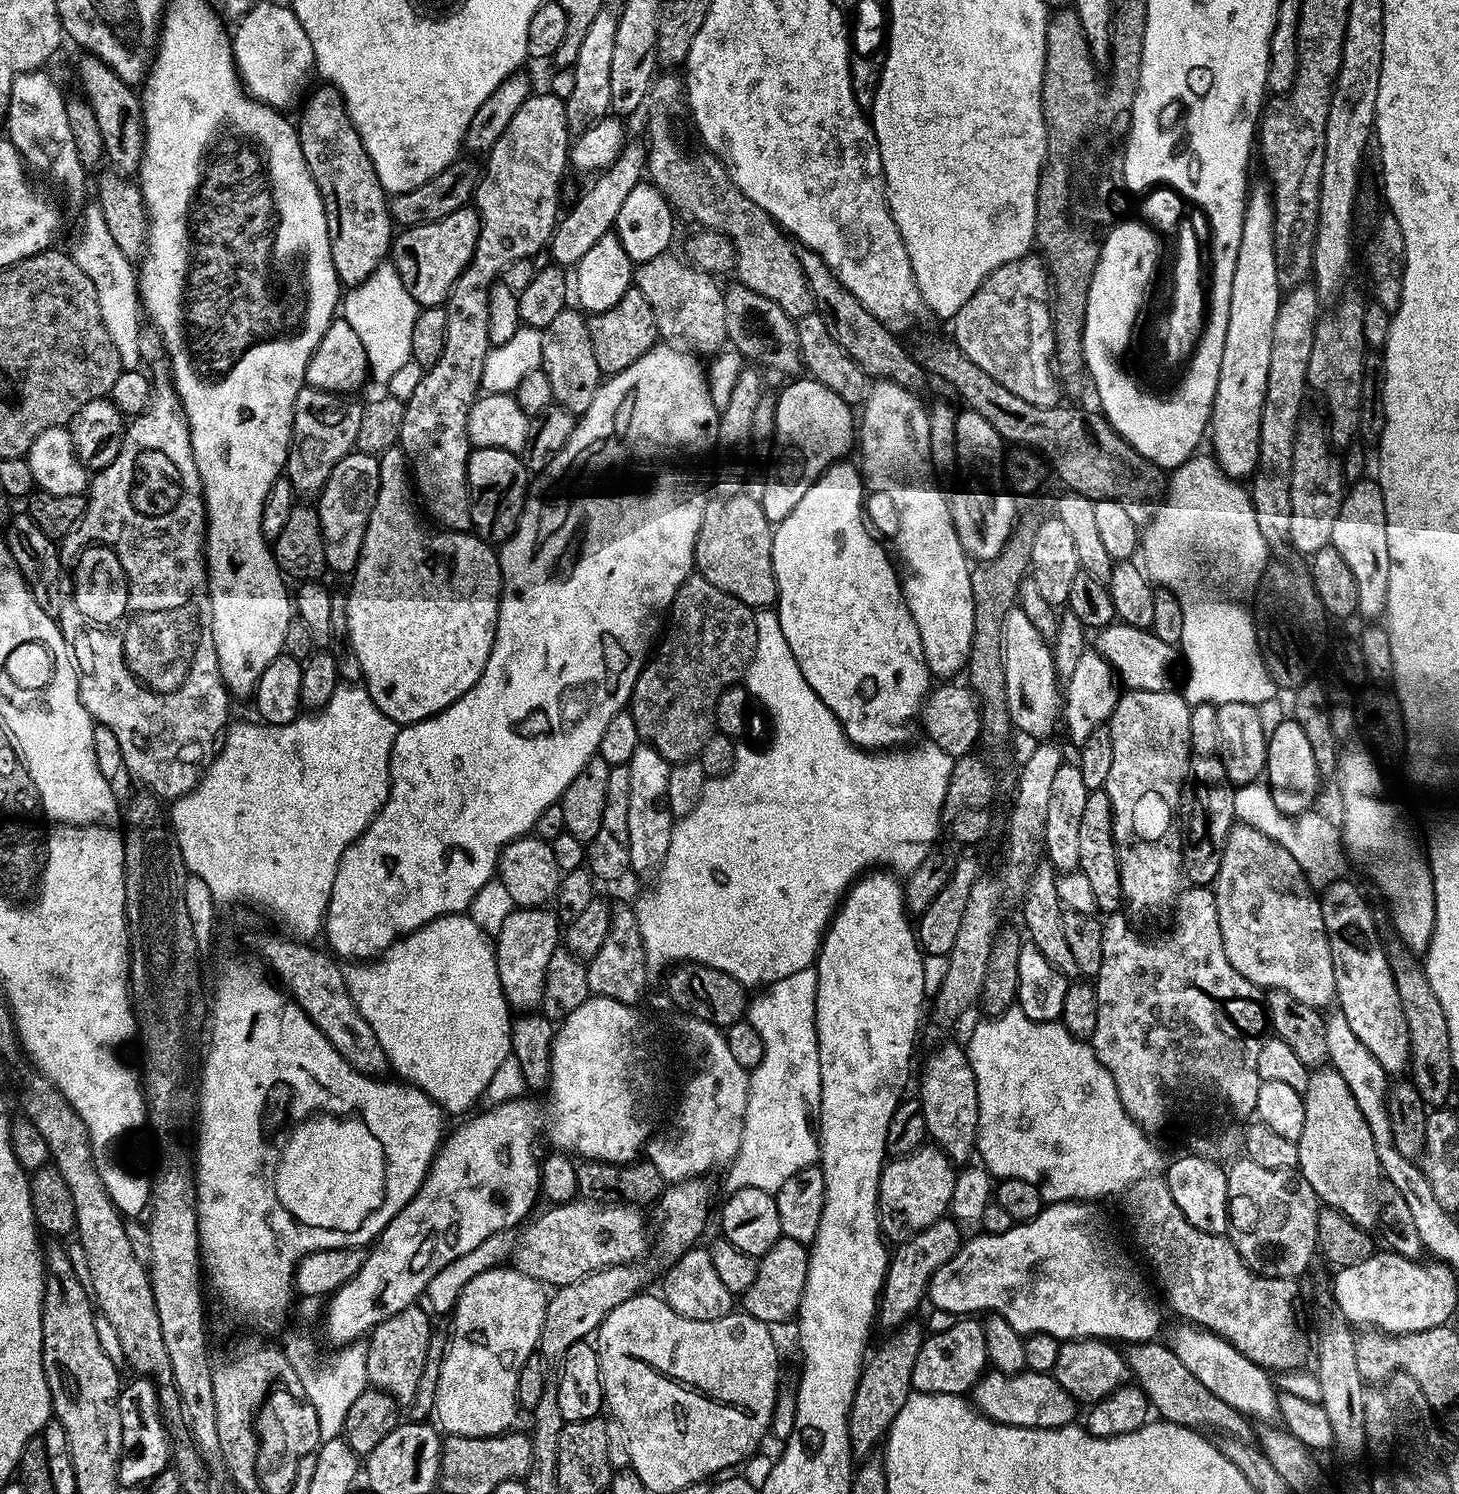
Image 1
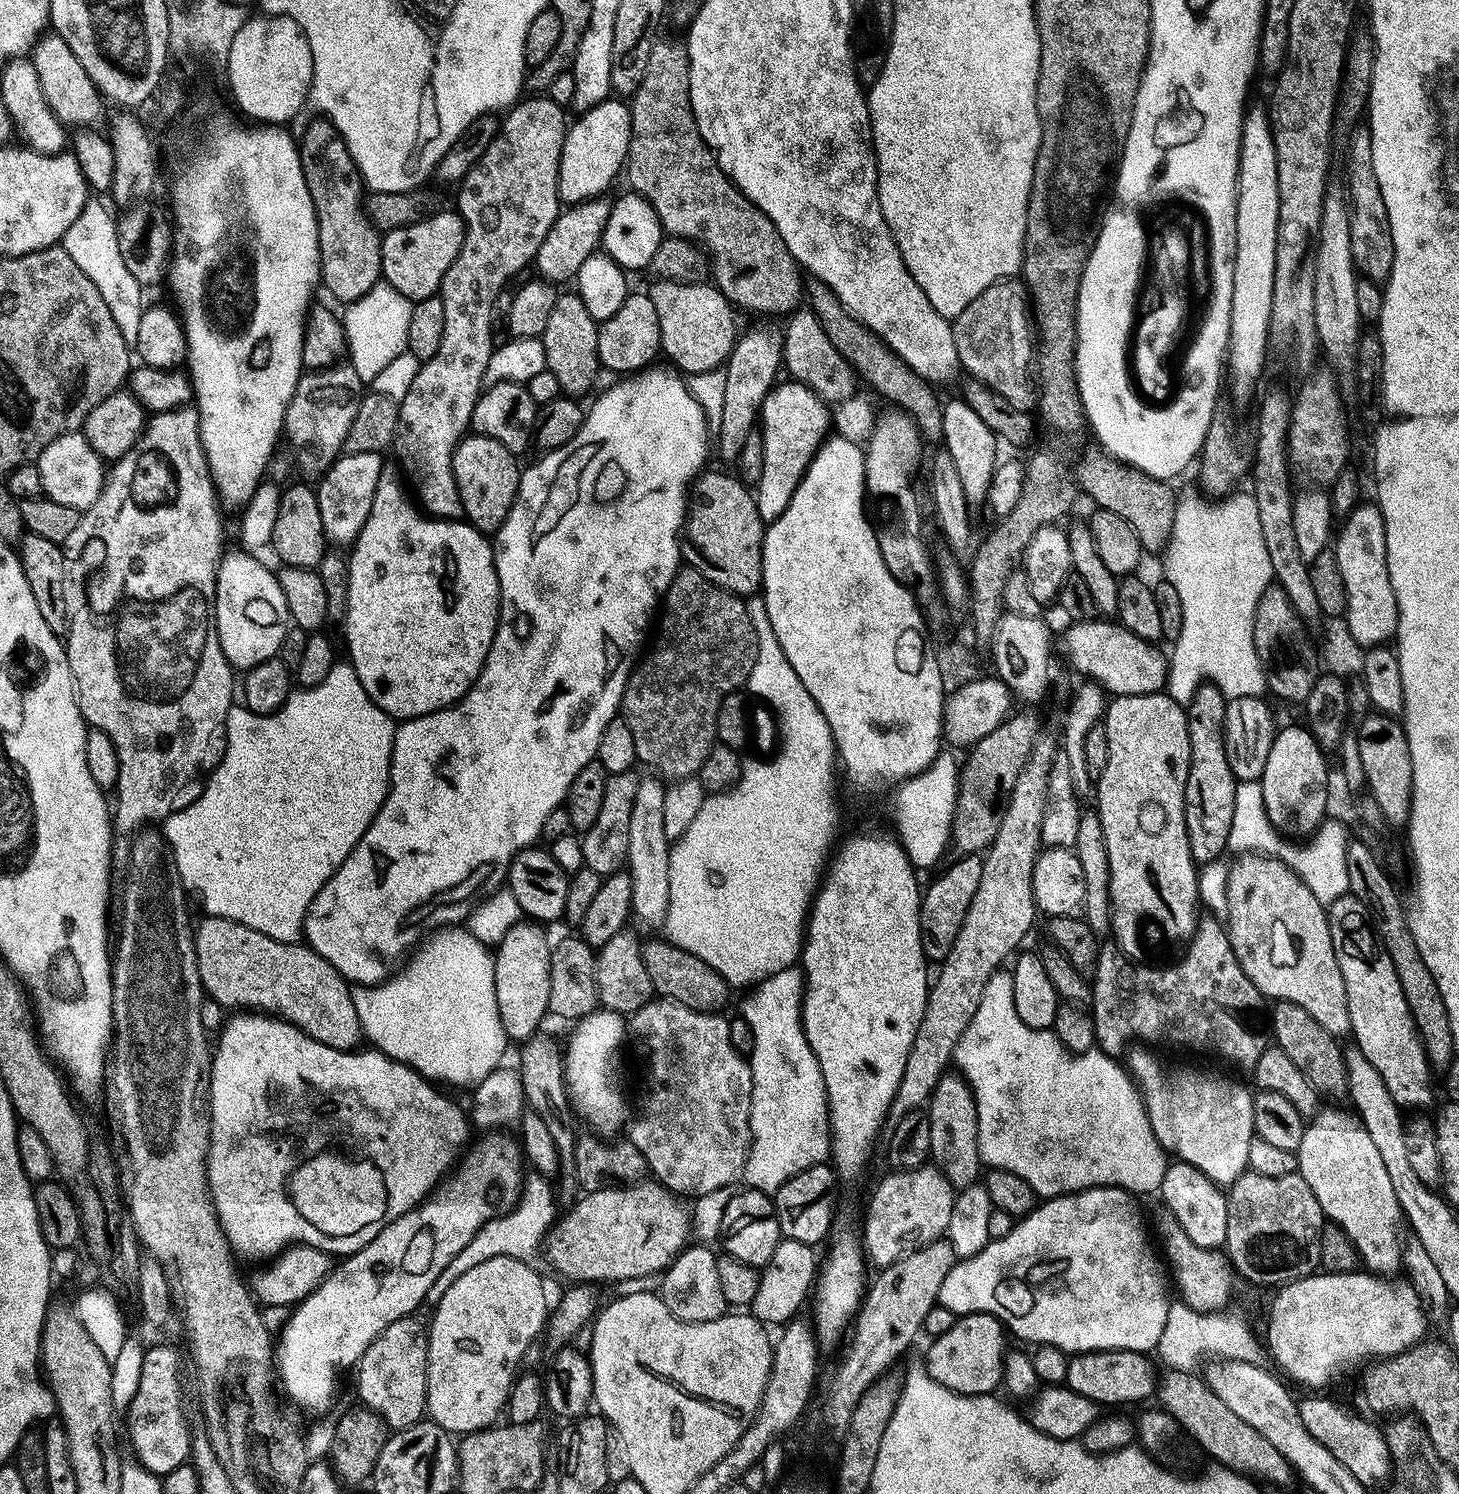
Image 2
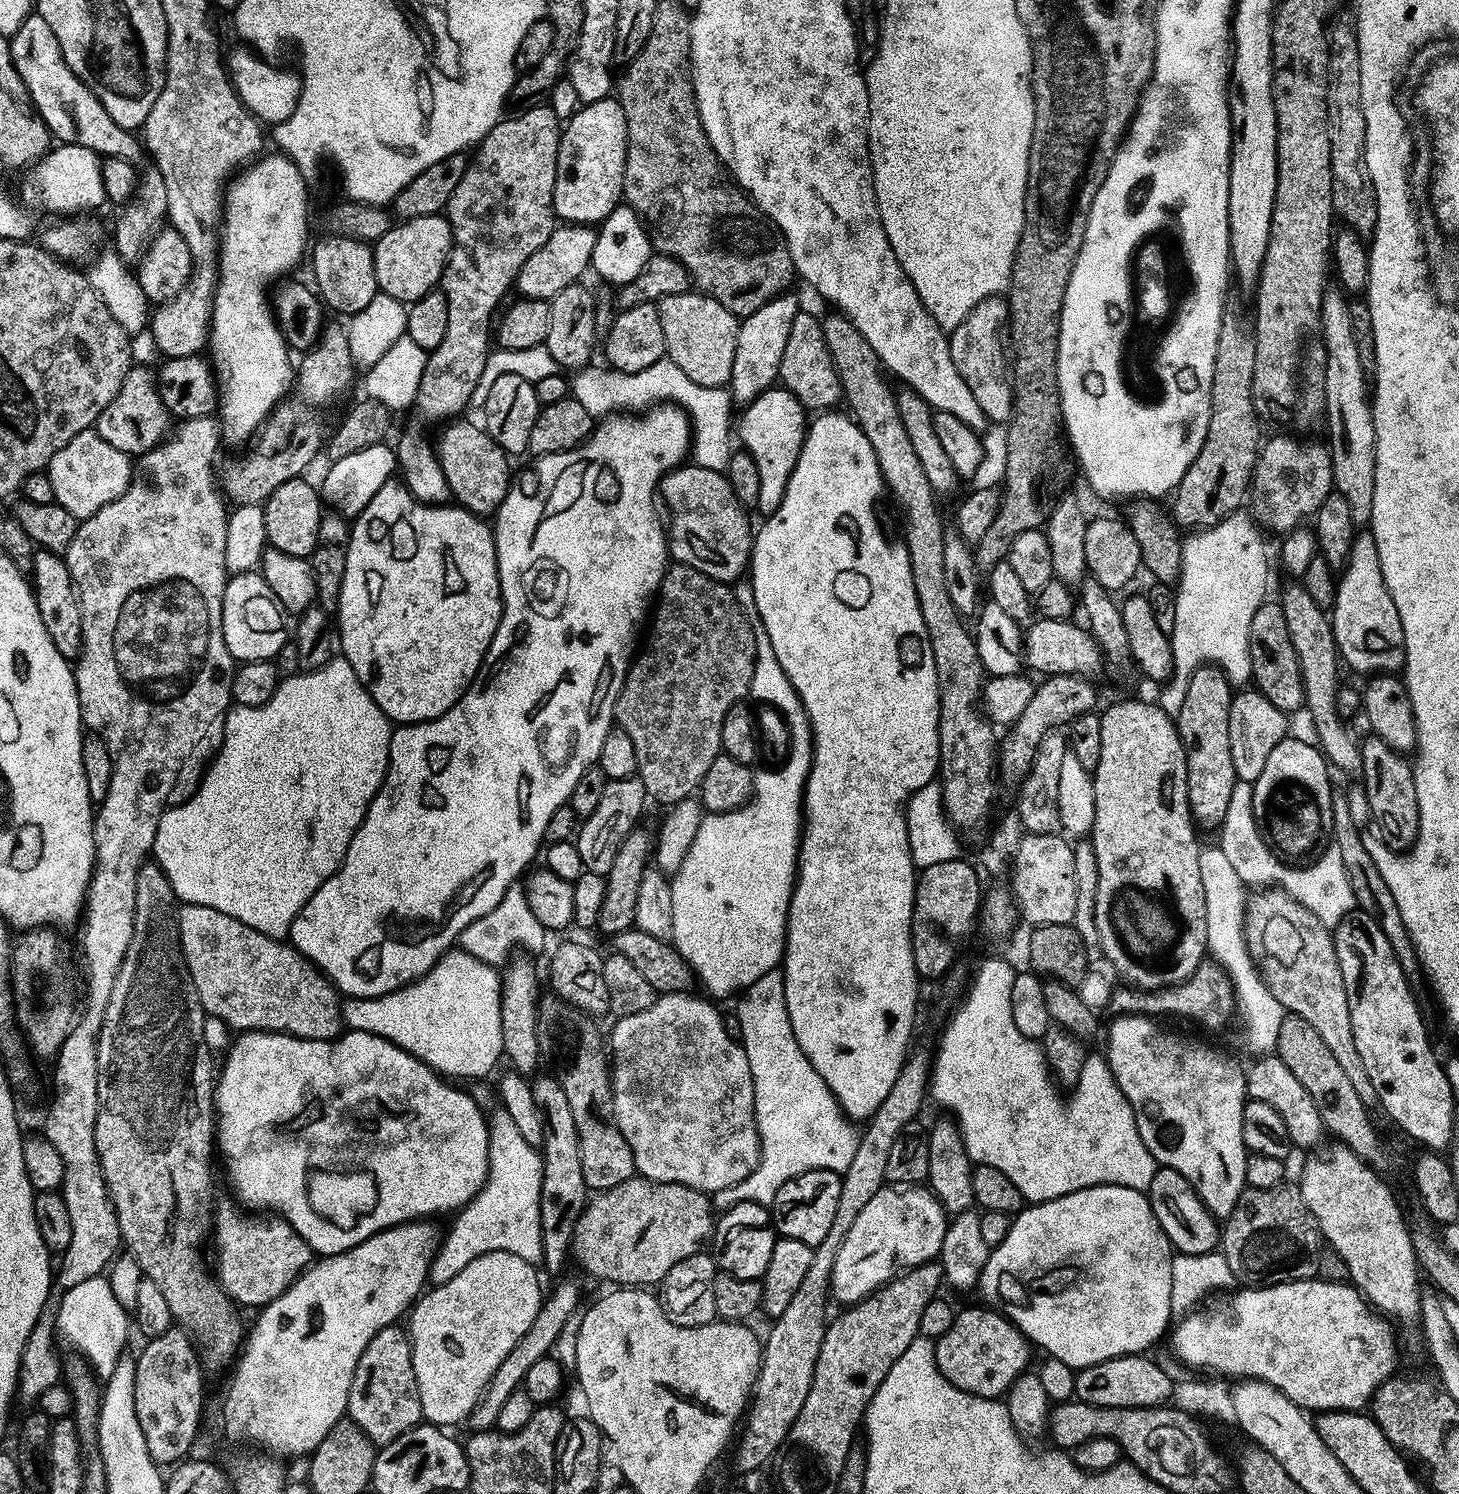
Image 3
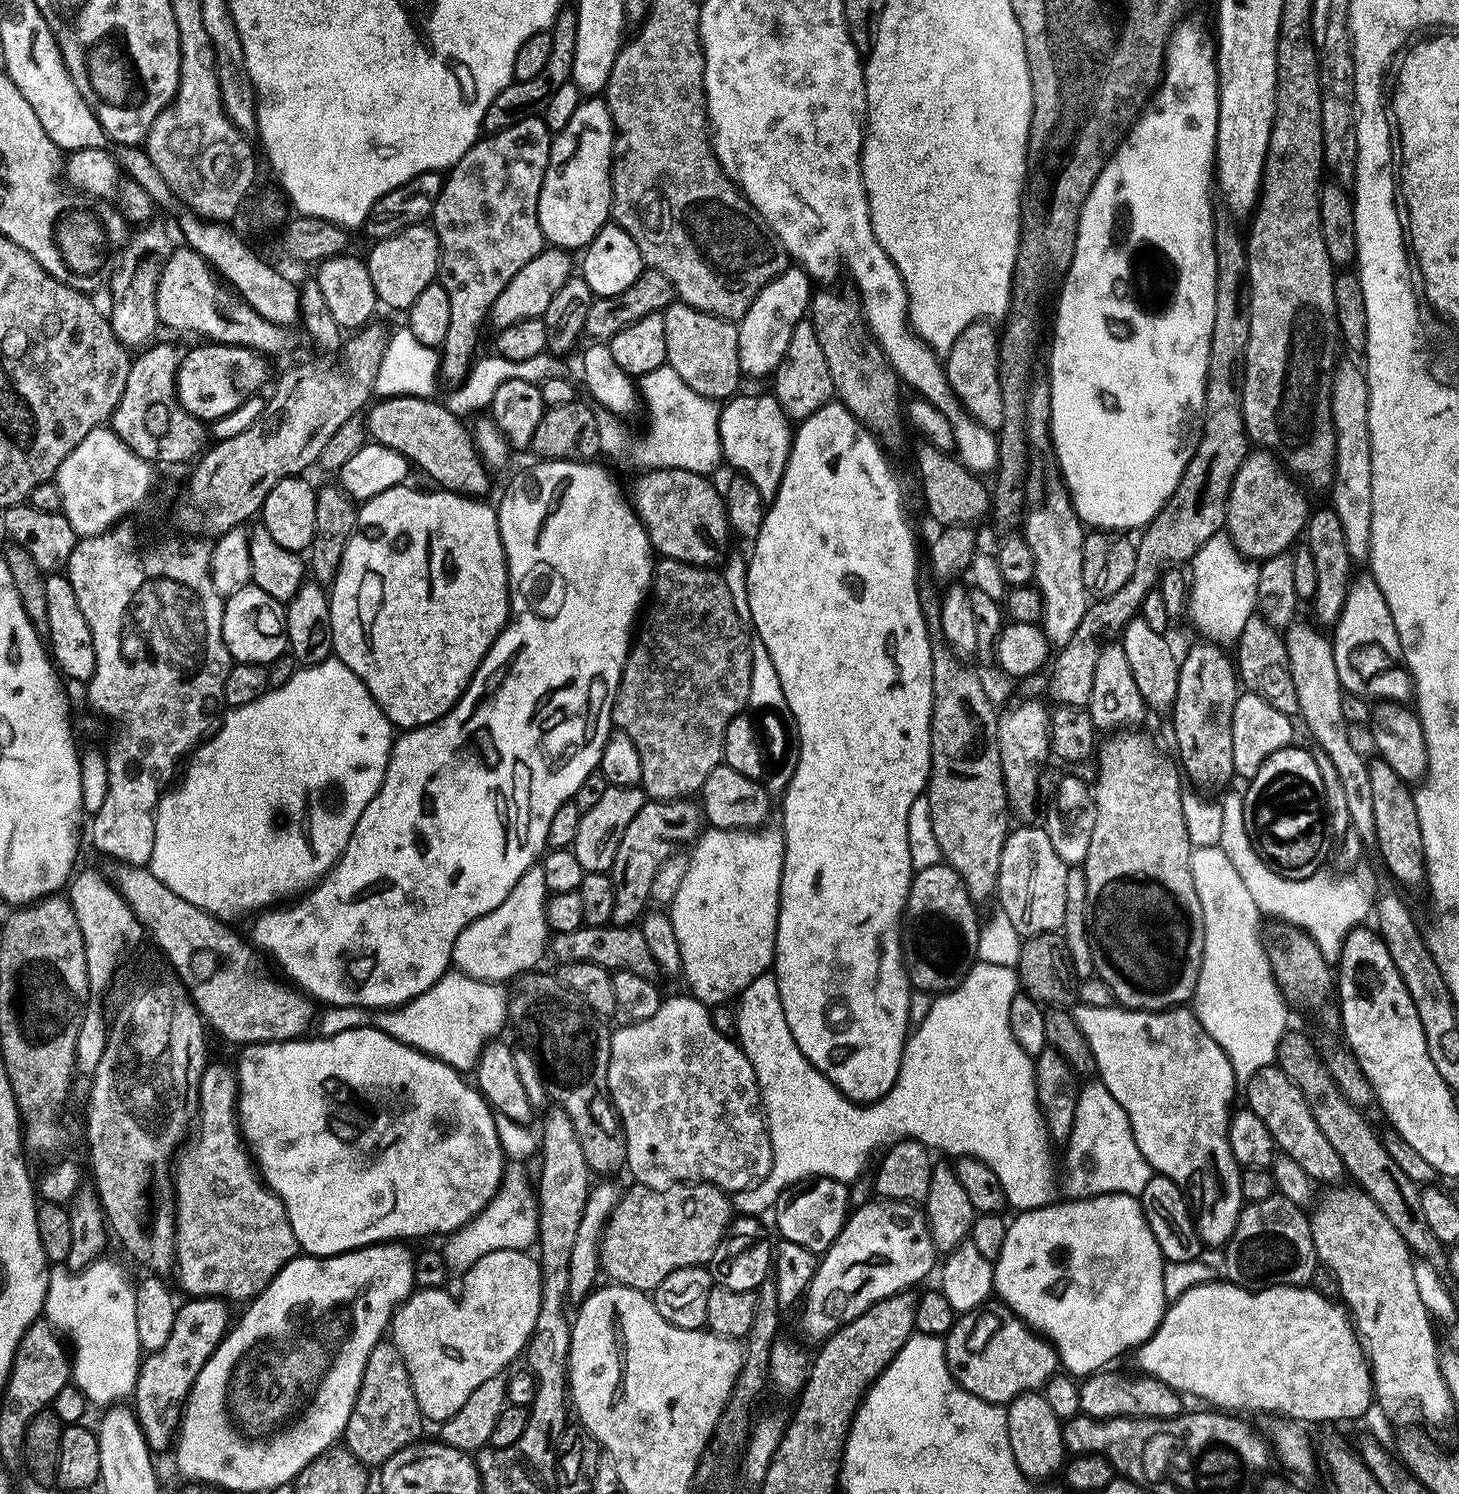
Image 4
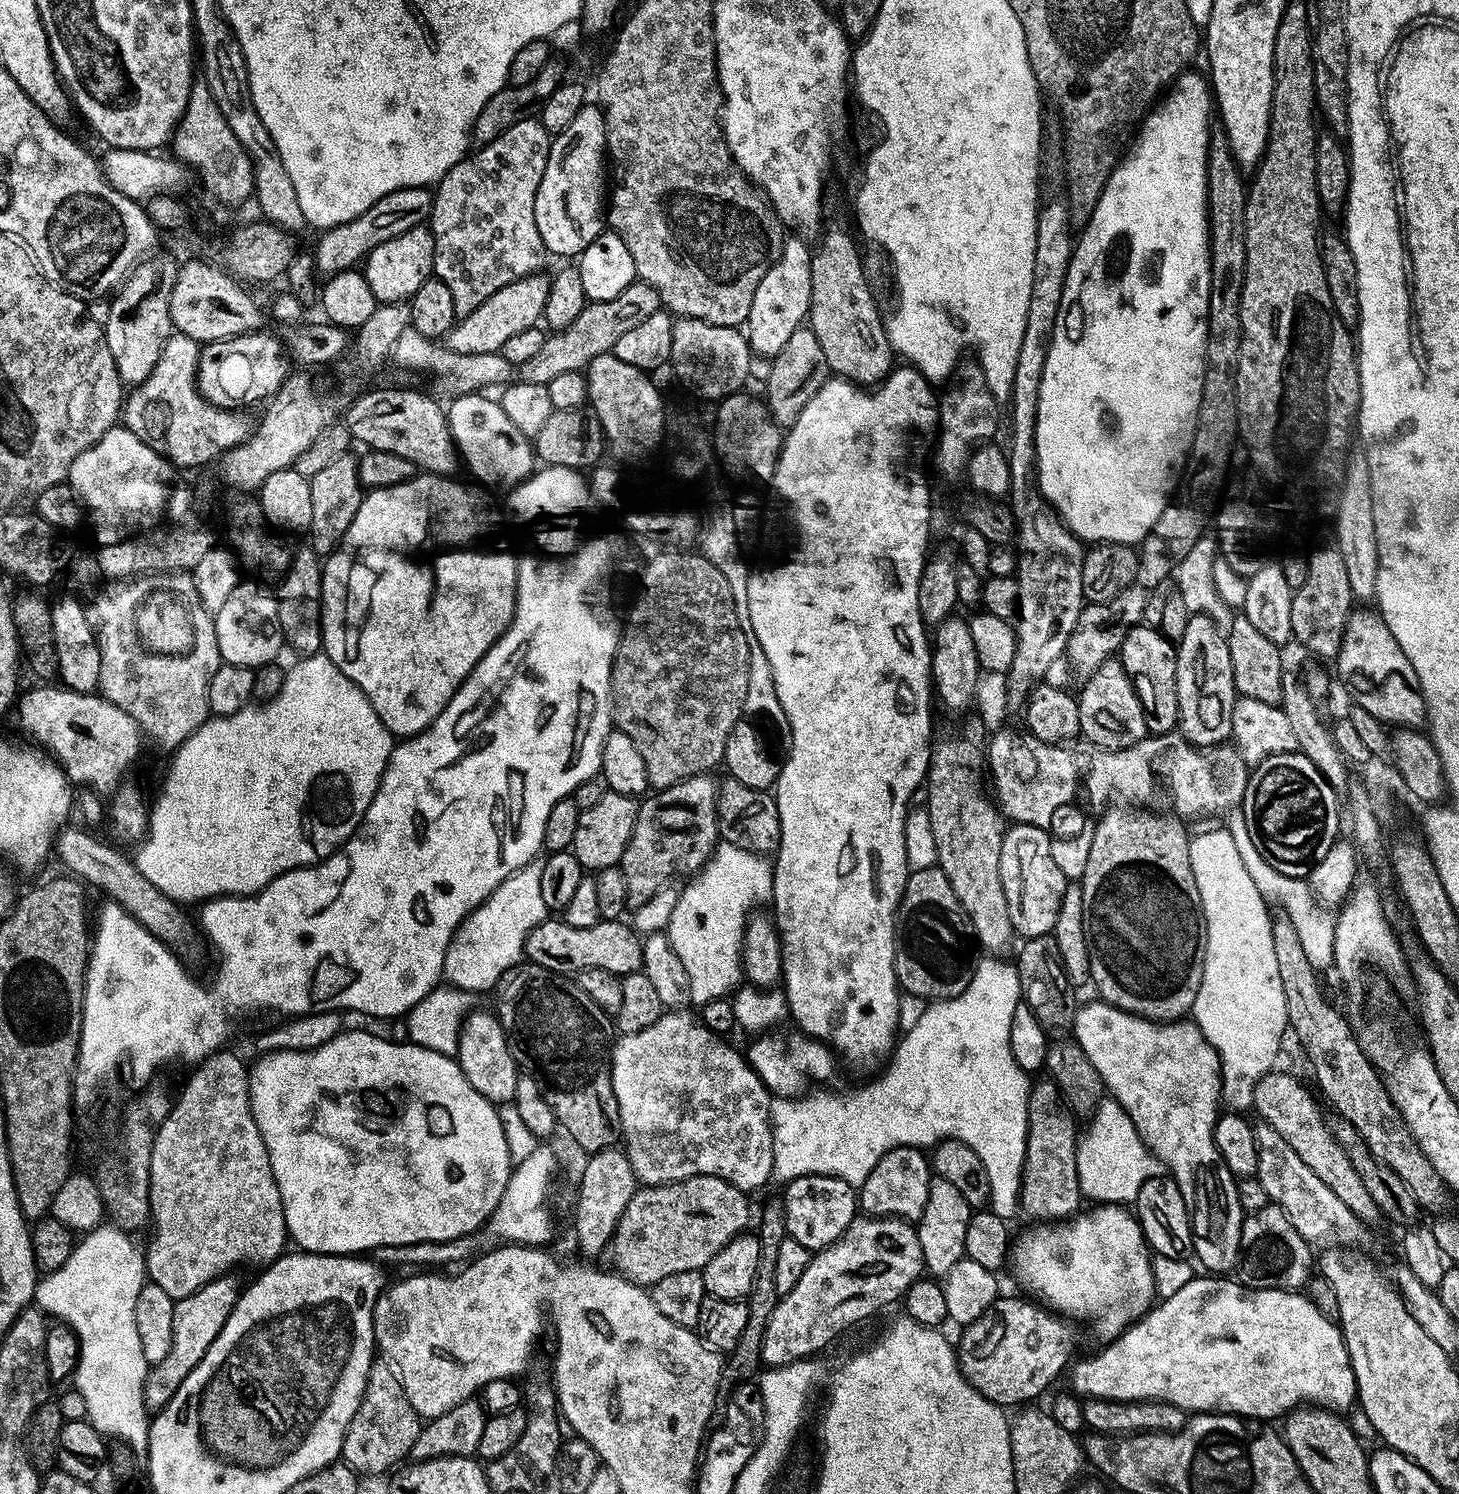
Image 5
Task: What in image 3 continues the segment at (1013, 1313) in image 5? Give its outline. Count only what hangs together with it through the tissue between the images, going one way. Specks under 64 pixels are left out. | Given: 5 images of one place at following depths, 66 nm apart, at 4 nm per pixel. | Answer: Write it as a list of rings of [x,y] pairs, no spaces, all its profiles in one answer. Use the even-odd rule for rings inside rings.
[[[981,1306],[982,1308],[960,1308],[956,1313],[956,1321],[954,1322],[954,1326],[950,1326],[950,1330],[946,1330],[946,1334],[942,1334],[939,1340],[935,1341],[934,1347],[936,1349],[936,1365],[938,1366],[938,1370],[941,1374],[949,1381],[953,1386],[955,1386],[958,1390],[962,1390],[963,1392],[969,1392],[970,1394],[974,1394],[975,1396],[981,1396],[982,1398],[986,1398],[987,1400],[995,1400],[997,1398],[1003,1397],[1010,1385],[1012,1385],[1015,1380],[1019,1378],[1019,1376],[1023,1372],[1029,1371],[1030,1364],[1028,1364],[1028,1359],[1031,1358],[1033,1349],[1030,1347],[1029,1340],[1027,1337],[1023,1335],[1008,1320],[1008,1318],[1001,1311],[997,1311],[995,1308],[991,1306]]]

